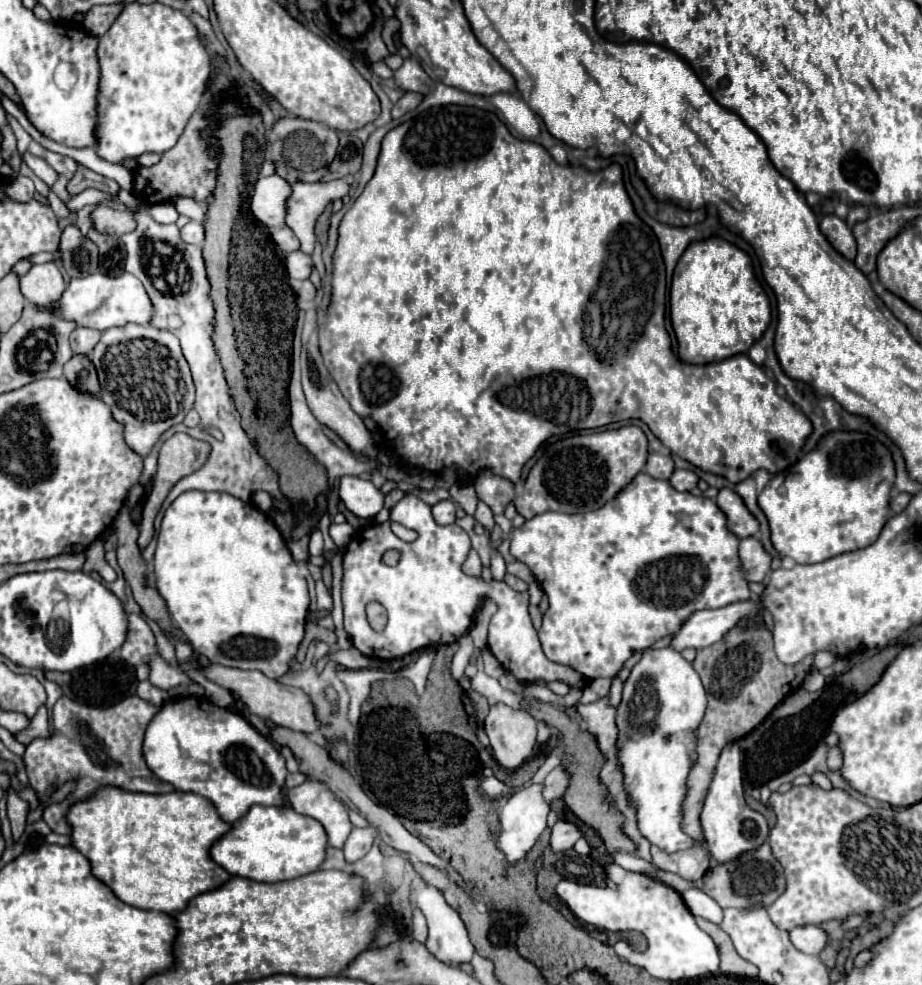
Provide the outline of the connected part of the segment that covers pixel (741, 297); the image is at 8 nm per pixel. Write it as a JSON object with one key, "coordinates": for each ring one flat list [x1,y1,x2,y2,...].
{"coordinates":[[719,236,693,242,683,252,671,280,669,308,671,308,671,324,679,342,679,358,689,364,709,364,725,360,735,354,745,354,751,348,751,344,755,344,763,336,771,320,769,298,763,286,755,280,749,254,741,252,735,244]]}

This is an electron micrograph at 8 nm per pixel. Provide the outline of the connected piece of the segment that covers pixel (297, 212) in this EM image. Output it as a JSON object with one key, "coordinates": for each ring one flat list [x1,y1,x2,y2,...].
{"coordinates":[[345,180,293,184,293,196,289,198,287,226,301,240,301,250,305,254,313,254,317,218,331,202,343,198,347,192,349,192,349,184]]}

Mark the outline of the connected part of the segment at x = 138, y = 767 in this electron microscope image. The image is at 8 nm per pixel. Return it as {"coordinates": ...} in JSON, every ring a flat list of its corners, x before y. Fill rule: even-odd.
{"coordinates":[[61,696,53,706,53,734,49,738,35,738,27,744,23,754,25,770,29,776,31,788,37,792,39,802,43,804,43,820,57,834,71,834,71,824,67,822,67,810,81,800,89,800,99,788,115,786,129,792,147,792,147,794,165,794,175,788,159,780,143,758,143,736,151,718,161,708,141,700,139,696,129,696,109,708,93,708,79,704,67,696],[73,780,75,790,57,804,45,804,49,796]]}

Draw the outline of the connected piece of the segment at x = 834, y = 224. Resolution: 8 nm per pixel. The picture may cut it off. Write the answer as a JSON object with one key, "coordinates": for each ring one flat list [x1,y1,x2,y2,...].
{"coordinates":[[827,214,827,216,823,216,823,220,821,220,819,226,821,226,821,232,825,234,825,238,829,240,829,244,841,256,845,256,847,260,853,260,855,258,857,244,855,244,853,232,851,232,851,228,847,226,845,220,837,218,835,214]]}

